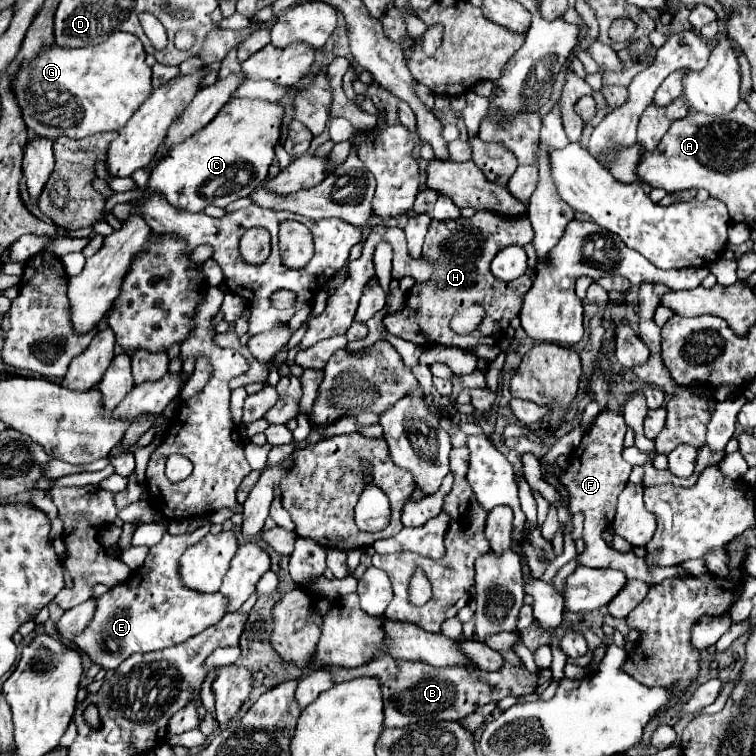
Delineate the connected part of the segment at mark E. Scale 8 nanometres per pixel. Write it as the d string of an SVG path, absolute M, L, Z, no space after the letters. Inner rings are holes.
M209 525L177 537L165 533L163 539L149 549L145 563L135 569L123 585L115 585L105 595L95 597L95 617L83 633L73 637L73 647L91 657L91 661L105 671L111 671L133 653L149 653L179 645L221 621L227 609L227 599L221 597L221 593L195 593L183 587L177 573L183 551L189 545L199 543L207 533Z

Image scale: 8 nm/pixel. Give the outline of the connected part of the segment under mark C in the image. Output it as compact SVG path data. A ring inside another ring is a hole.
M231 99L223 109L213 117L209 125L199 129L191 139L175 145L167 157L151 171L149 185L159 189L177 209L201 213L207 205L227 207L229 203L249 197L255 189L261 187L261 181L267 179L267 169L273 161L273 147L279 141L279 123L281 123L283 107L277 103L261 101L261 99Z

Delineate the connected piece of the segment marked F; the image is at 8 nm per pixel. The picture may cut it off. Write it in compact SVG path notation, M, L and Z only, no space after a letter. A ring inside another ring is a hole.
M607 411L607 413L599 415L591 429L583 436L581 445L569 457L569 467L565 471L561 471L557 463L551 465L549 469L545 469L541 465L541 473L551 471L557 477L557 481L569 493L569 511L585 515L585 533L583 533L585 551L583 551L583 555L579 559L579 565L621 569L621 571L627 573L629 579L639 579L639 581L645 581L649 585L657 585L663 579L679 577L679 575L687 575L687 573L679 565L675 565L671 569L647 569L645 557L637 557L632 551L617 553L617 551L601 539L601 533L611 525L611 521L615 517L617 495L625 489L629 473L631 473L631 465L621 457L621 451L624 449L623 441L626 430L627 425L620 413Z

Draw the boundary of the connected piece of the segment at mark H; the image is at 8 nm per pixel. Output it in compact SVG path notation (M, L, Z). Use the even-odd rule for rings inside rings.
M477 211L473 217L465 219L449 219L449 221L431 221L425 243L423 243L423 261L433 265L435 273L423 281L415 283L407 295L405 307L393 315L383 319L385 329L405 341L411 341L419 347L429 347L429 341L439 345L453 345L465 351L475 349L479 343L495 345L499 337L503 337L501 321L511 321L519 315L523 305L523 295L531 289L531 279L515 279L515 281L499 281L493 277L489 265L493 257L509 247L509 245L525 245L533 237L531 223L527 217L521 219L507 219L493 211ZM455 305L469 307L469 305L483 305L485 319L477 331L471 335L455 335L449 329L449 321L455 313Z

